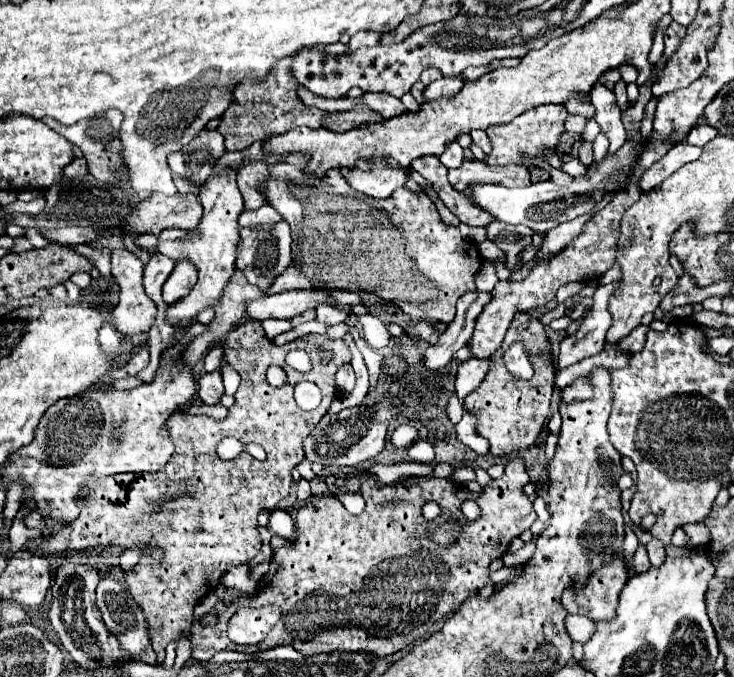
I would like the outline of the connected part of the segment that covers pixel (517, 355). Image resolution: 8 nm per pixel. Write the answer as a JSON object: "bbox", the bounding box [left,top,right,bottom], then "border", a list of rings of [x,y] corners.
{"bbox":[503,343,533,379],"border":[[[513,343],[505,355],[503,355],[503,361],[509,369],[509,373],[517,379],[531,379],[533,375],[533,367],[529,363],[529,357],[525,355],[525,347],[521,343]]]}

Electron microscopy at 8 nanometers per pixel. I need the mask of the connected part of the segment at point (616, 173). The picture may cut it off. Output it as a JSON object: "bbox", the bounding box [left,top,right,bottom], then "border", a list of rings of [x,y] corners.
{"bbox":[471,129,649,233],"border":[[[635,129],[617,153],[613,153],[613,155],[607,153],[601,163],[589,165],[585,175],[575,177],[573,187],[559,187],[553,181],[541,181],[541,183],[533,183],[533,185],[521,187],[521,189],[509,189],[503,185],[475,185],[475,187],[471,187],[473,203],[477,207],[489,211],[497,221],[505,221],[505,223],[513,223],[513,225],[521,223],[521,225],[531,227],[533,231],[545,233],[561,223],[567,223],[585,213],[591,213],[591,209],[595,207],[595,203],[599,203],[603,199],[603,195],[621,191],[623,185],[627,185],[629,175],[633,175],[633,167],[637,165],[637,159],[641,157],[647,143],[649,143],[649,137],[645,137],[641,133],[641,129]]]}

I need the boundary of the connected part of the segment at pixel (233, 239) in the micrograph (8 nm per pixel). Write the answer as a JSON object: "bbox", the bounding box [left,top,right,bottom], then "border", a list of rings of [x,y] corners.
{"bbox":[157,167,243,323],"border":[[[223,167],[215,171],[199,191],[199,199],[203,203],[205,213],[199,225],[195,227],[195,231],[191,231],[187,237],[179,241],[161,241],[157,245],[157,251],[171,257],[173,261],[181,261],[181,259],[191,261],[197,267],[197,275],[199,275],[199,281],[191,289],[191,293],[185,299],[177,301],[175,305],[167,307],[169,323],[193,319],[197,317],[199,311],[217,305],[225,283],[235,273],[235,253],[239,243],[239,215],[243,213],[243,199],[237,187],[237,173],[231,167]]]}

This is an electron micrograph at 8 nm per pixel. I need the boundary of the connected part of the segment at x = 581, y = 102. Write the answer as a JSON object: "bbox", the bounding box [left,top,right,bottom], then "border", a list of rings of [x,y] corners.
{"bbox":[563,95,595,119],"border":[[[577,95],[577,99],[567,99],[563,103],[563,107],[567,109],[569,115],[579,115],[585,119],[593,119],[593,115],[595,115],[593,105],[589,103],[589,95]]]}

